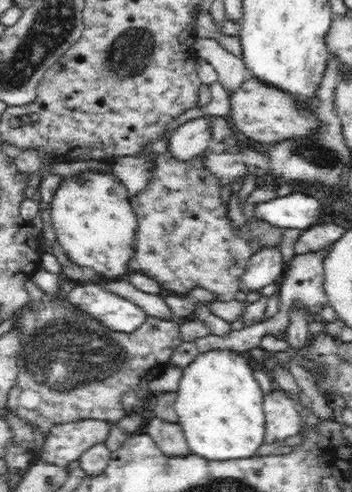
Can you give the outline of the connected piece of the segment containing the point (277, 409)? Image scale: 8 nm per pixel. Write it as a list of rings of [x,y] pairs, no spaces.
[[[277,389],[265,394],[262,407],[266,416],[264,442],[271,444],[299,434],[302,428],[301,416],[295,404],[293,397],[284,390]]]

